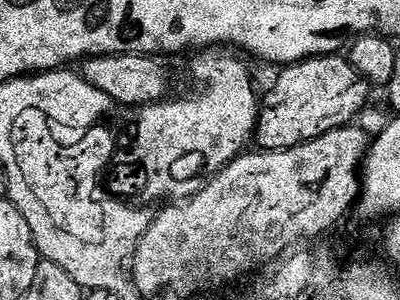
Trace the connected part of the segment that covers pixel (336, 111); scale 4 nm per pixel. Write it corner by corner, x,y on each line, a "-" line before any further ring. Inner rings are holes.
349,57
305,58
277,71
274,87
261,99
254,138
259,151
287,150
351,125
366,106
372,87
352,68

